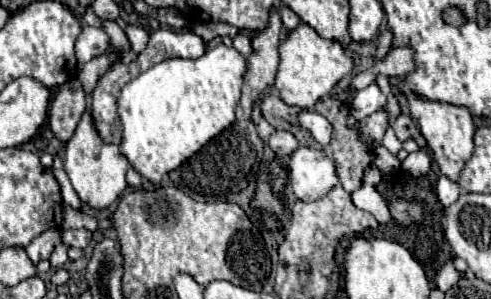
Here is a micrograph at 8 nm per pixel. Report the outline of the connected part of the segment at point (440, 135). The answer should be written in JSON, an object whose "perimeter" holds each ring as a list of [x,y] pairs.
{"perimeter":[[[407,94],[411,116],[417,120],[421,134],[425,136],[429,148],[433,150],[435,162],[439,164],[439,170],[443,176],[447,176],[453,182],[459,182],[459,174],[467,160],[473,156],[473,134],[475,124],[467,108],[443,104],[443,102],[427,102],[423,98],[415,98],[415,94]]]}

